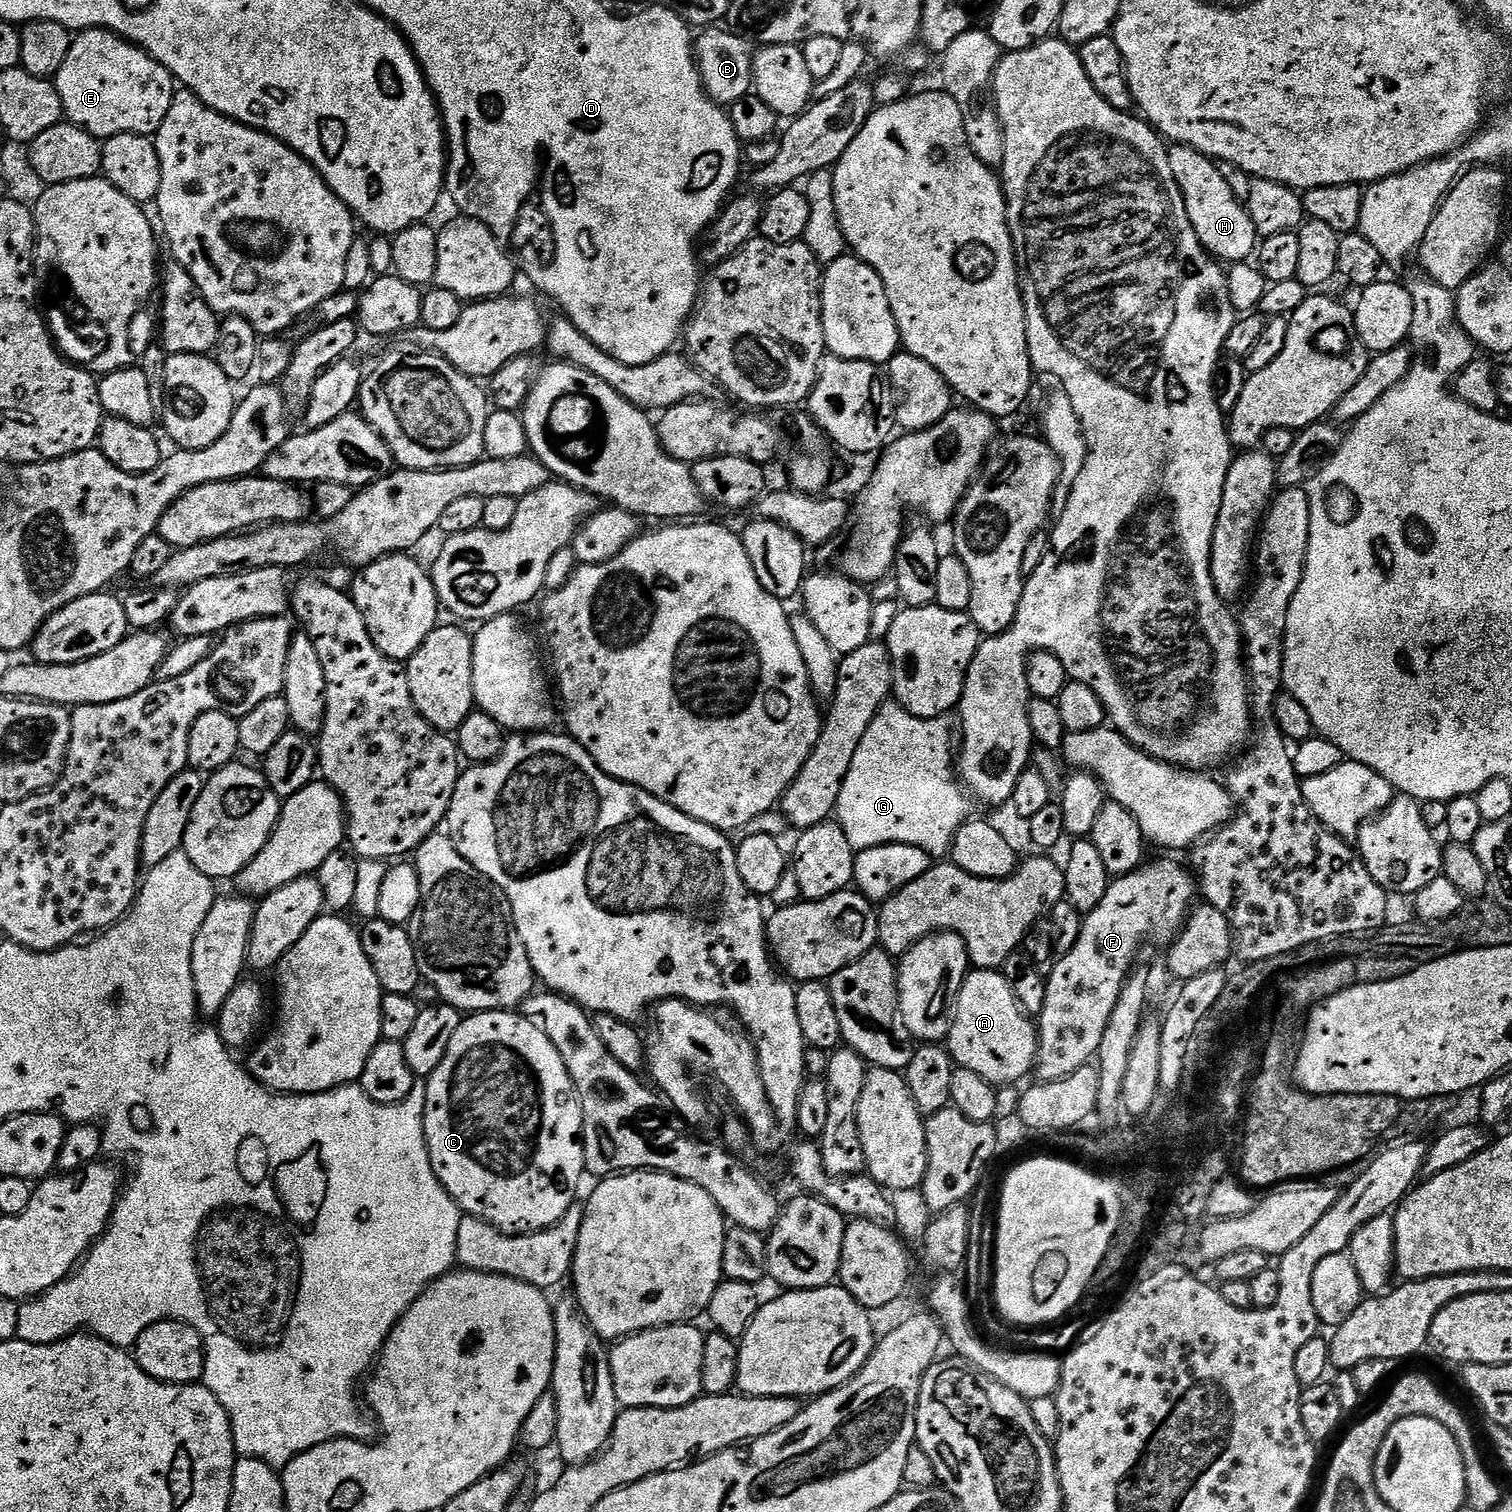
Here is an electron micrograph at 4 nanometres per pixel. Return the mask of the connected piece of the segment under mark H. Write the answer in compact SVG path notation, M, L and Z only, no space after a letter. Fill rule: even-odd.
M1184 144L1169 147L1168 157L1170 170L1174 170L1174 178L1186 202L1186 214L1190 214L1194 234L1198 234L1204 251L1220 262L1247 261L1258 248L1254 222L1250 222L1248 209L1241 200L1234 198L1234 190L1226 186L1226 178L1222 178L1219 167L1209 157Z

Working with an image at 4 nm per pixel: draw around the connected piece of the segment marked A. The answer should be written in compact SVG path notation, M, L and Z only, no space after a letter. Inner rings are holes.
M969 971L958 994L956 1017L946 1047L959 1067L974 1070L974 1074L997 1086L1019 1085L1020 1079L1035 1069L1040 1050L1038 1028L1016 1003L1014 990L1010 990L1003 971Z

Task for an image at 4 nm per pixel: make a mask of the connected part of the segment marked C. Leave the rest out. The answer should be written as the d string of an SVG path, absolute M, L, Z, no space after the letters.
M505 1010L503 1012L477 1012L475 1014L465 1015L461 1019L458 1031L454 1034L453 1040L450 1042L450 1050L446 1050L446 1058L442 1058L438 1070L434 1070L434 1074L427 1077L426 1083L428 1089L426 1090L426 1098L424 1099L424 1137L428 1143L430 1162L434 1166L434 1174L439 1178L440 1184L451 1194L452 1200L460 1207L461 1213L476 1216L479 1220L493 1224L498 1231L505 1232L508 1236L524 1236L528 1232L541 1232L550 1226L554 1226L574 1207L577 1203L575 1188L579 1186L580 1179L586 1176L586 1169L584 1167L584 1141L582 1139L584 1135L584 1115L582 1114L582 1106L580 1105L580 1093L577 1092L574 1082L562 1062L562 1054L558 1054L558 1050L554 1050L554 1042L550 1042L550 1038L546 1038L546 1034L542 1034L542 1030L538 1030L538 1026L534 1026L525 1016L519 1015L512 1010Z

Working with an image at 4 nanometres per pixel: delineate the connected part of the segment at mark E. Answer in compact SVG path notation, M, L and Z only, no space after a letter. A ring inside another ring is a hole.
M85 28L73 39L66 54L66 62L62 62L58 74L54 77L54 83L64 107L65 117L97 138L118 134L151 137L162 126L162 118L166 118L166 110L170 110L172 97L178 91L172 75L153 56L149 56L144 49L137 48L124 37L117 36L115 32L107 32L104 28Z

